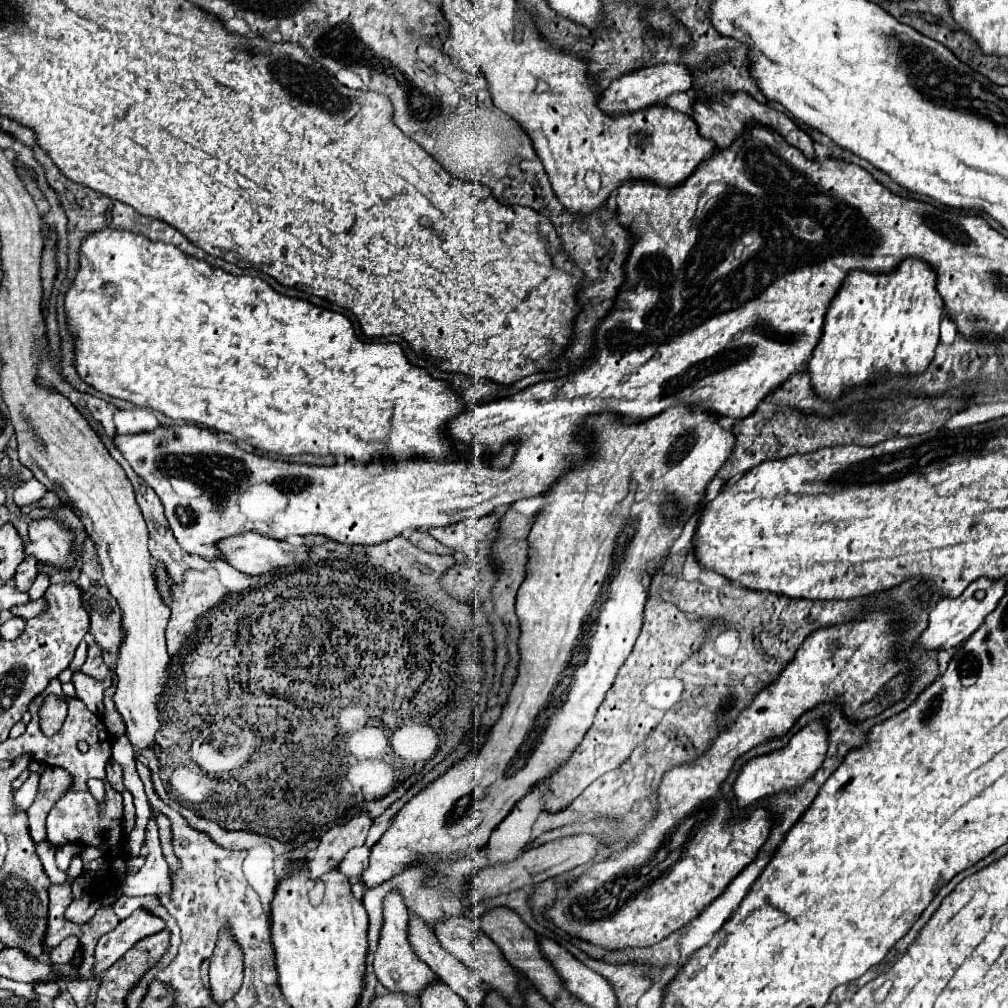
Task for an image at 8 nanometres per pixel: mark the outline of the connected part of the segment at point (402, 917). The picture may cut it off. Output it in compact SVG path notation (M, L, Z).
M393 889L391 893L387 893L387 897L383 899L383 927L379 933L379 945L375 951L375 959L373 959L373 967L375 967L375 975L377 979L391 991L405 991L405 993L413 993L419 995L433 979L433 971L413 953L409 941L407 941L407 907L405 907L405 899L403 895Z

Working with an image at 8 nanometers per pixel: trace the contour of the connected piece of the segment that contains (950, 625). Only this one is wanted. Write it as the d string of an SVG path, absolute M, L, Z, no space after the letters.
M977 579L973 581L959 597L955 599L941 599L935 609L929 613L929 623L927 629L919 635L917 645L925 651L933 649L951 649L957 643L963 643L981 623L983 619L997 607L997 601L1005 595L1005 579L1001 581L991 581L991 579Z

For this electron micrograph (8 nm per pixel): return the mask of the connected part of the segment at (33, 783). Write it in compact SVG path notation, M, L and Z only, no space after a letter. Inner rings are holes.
M31 773L29 779L15 791L15 799L17 799L17 805L21 805L21 809L29 809L31 803L35 801L39 791L39 779L41 779L39 773Z

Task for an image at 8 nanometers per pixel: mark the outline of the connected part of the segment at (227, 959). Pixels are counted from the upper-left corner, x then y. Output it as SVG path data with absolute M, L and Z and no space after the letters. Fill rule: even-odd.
M229 929L219 933L219 941L215 953L211 957L209 981L211 981L211 995L217 1005L223 1005L231 999L243 981L243 951L237 947Z

